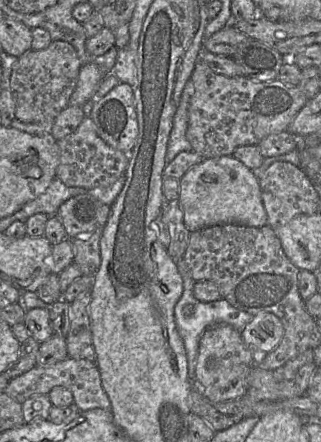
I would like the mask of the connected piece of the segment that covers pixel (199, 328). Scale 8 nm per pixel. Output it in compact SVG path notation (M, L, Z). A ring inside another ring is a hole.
M183 258L175 261L177 270L183 281L183 291L180 299L175 305L174 308L174 318L176 327L180 337L183 340L184 348L187 357L187 369L189 379L194 382L195 371L196 371L196 363L197 363L197 355L199 349L199 342L203 333L210 327L220 325L220 324L228 324L235 328L237 331L241 332L243 328L252 320L253 316L245 311L239 310L233 307L229 302L225 299L220 299L213 302L201 302L198 301L193 294L193 288L196 281L189 274ZM186 305L192 305L194 312L191 316L185 316L183 313L183 309Z

